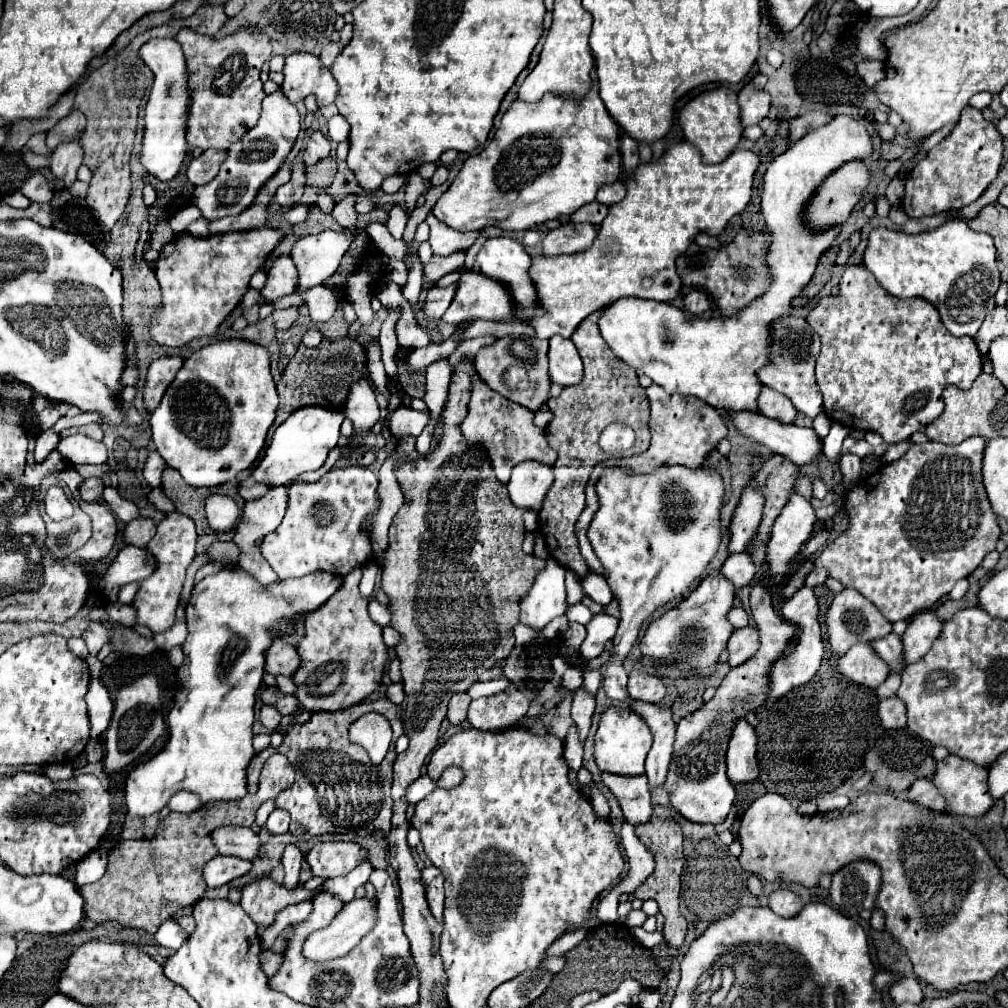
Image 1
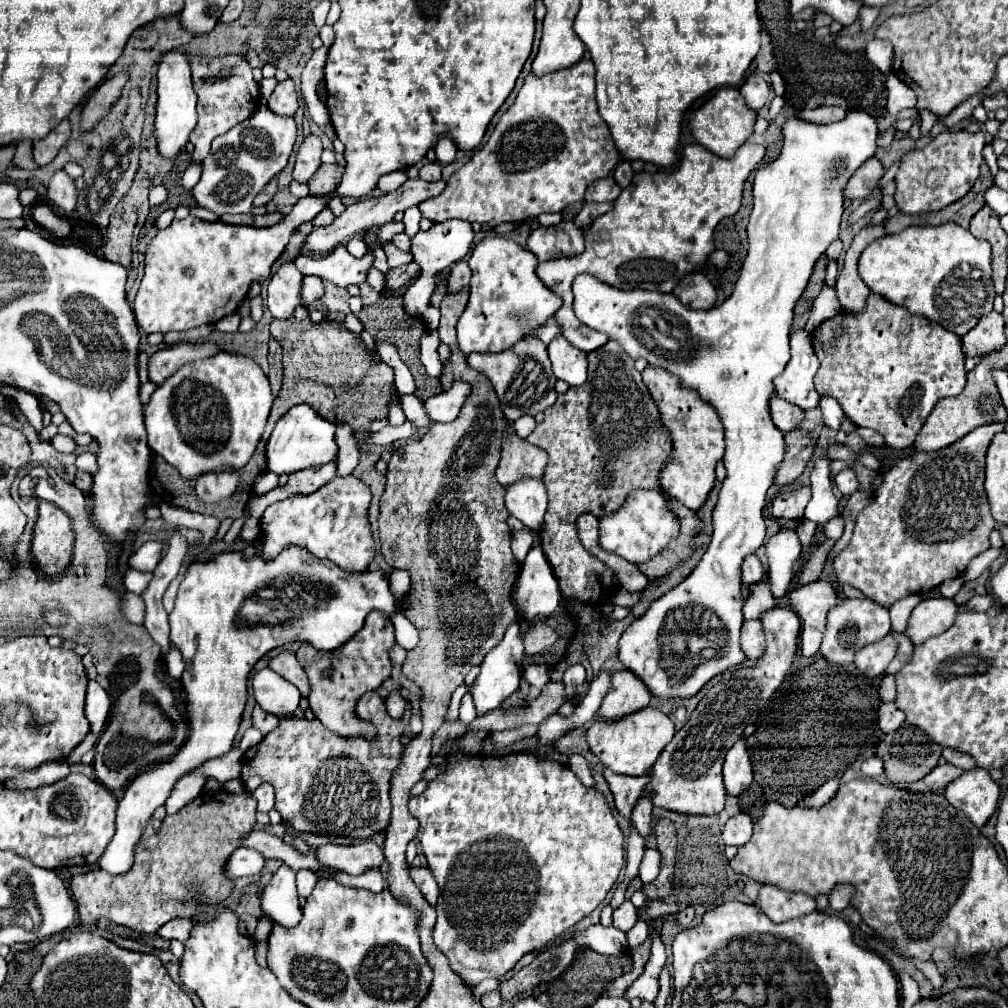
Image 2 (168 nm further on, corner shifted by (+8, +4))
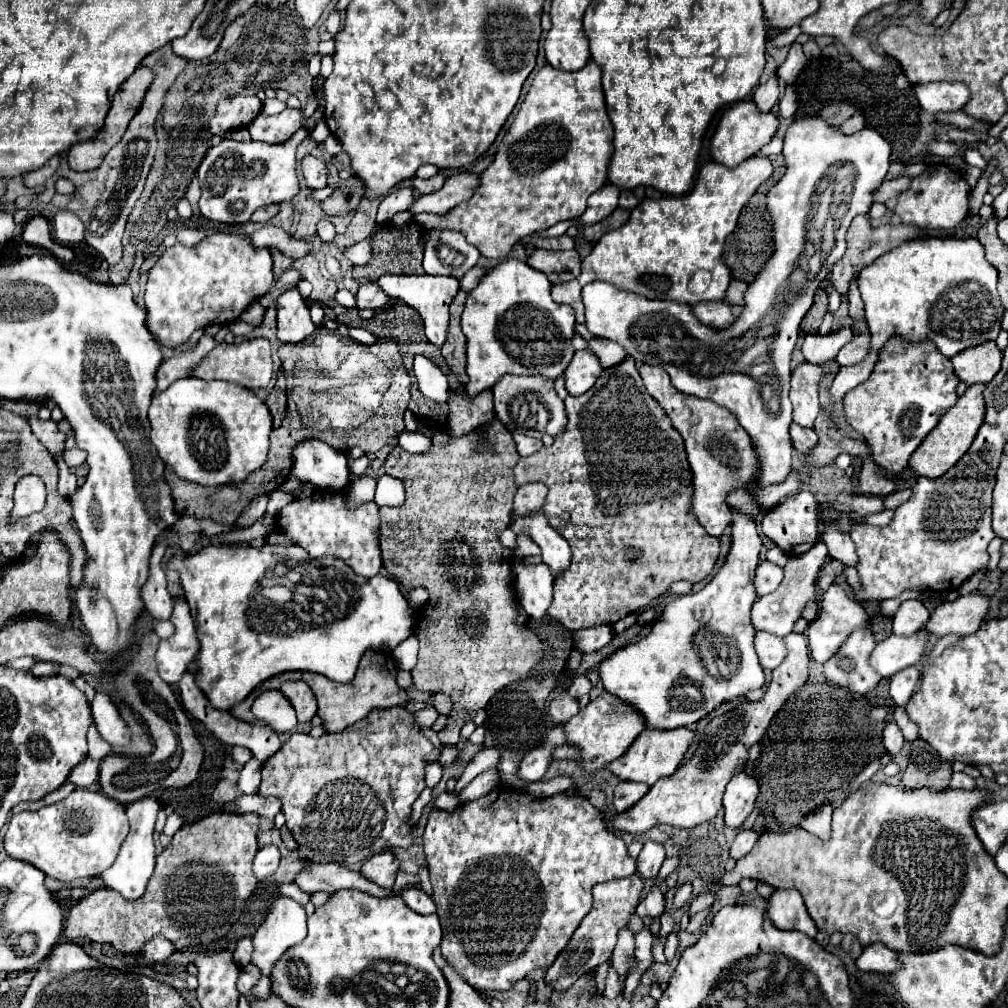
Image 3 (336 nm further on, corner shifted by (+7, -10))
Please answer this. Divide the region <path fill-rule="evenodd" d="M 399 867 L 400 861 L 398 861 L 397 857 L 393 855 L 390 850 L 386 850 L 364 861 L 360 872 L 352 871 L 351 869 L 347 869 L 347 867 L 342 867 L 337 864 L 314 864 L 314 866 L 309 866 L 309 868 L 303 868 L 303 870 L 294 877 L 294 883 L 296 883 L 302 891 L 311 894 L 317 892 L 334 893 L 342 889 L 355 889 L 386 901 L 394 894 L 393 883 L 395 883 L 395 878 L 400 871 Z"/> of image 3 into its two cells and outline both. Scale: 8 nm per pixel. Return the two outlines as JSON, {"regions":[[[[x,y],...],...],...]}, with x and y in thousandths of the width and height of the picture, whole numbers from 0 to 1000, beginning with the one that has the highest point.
{"regions":[[[[383,843],[361,854],[357,865],[372,877],[382,881],[390,881],[392,871],[397,864],[396,860],[397,854],[394,850],[387,843]]],[[[312,857],[307,861],[301,861],[292,870],[292,876],[300,884],[309,887],[352,882],[381,894],[391,887],[390,881],[379,880],[363,872],[359,865],[349,864],[334,857]]]]}

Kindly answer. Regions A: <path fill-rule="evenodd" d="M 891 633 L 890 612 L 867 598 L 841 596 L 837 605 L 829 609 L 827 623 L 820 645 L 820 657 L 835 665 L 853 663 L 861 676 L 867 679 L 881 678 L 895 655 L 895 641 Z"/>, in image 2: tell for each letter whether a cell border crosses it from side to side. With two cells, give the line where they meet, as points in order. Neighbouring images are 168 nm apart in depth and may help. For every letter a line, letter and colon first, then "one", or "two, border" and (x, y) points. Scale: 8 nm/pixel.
A: two, border (889, 634), (862, 646), (853, 655), (853, 662)

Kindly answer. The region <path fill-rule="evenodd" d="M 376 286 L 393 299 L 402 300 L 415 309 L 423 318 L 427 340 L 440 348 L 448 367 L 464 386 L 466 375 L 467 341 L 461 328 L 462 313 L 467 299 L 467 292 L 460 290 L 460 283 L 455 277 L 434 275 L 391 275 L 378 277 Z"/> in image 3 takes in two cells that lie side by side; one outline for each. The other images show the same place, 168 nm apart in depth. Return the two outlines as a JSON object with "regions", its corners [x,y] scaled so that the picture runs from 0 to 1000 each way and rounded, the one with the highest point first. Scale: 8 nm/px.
{"regions":[[[[382,272],[375,275],[373,284],[381,292],[390,297],[399,298],[412,307],[420,315],[421,328],[424,337],[434,345],[439,344],[443,335],[443,325],[446,319],[446,303],[449,296],[456,289],[456,281],[451,275],[431,273],[388,273]]],[[[454,289],[449,300],[446,303],[446,319],[443,325],[443,335],[439,342],[437,344],[438,353],[440,354],[444,364],[460,383],[464,375],[462,372],[462,350],[463,338],[461,331],[457,325],[458,311],[463,297],[463,290]]]]}

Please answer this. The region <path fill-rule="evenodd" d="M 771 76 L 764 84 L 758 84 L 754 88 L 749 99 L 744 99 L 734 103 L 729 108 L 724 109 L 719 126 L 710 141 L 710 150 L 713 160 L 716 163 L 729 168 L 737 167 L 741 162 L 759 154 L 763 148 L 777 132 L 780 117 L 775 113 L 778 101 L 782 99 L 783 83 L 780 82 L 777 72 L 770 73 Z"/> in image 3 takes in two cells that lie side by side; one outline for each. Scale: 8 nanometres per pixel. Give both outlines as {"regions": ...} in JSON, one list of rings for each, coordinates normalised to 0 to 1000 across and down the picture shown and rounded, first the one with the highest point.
{"regions":[[[[768,70],[764,73],[761,81],[752,83],[744,96],[757,111],[769,110],[777,93],[777,82],[774,81],[772,72]]],[[[738,98],[718,108],[713,125],[704,140],[704,149],[710,162],[723,167],[731,166],[735,161],[753,153],[771,131],[774,116],[769,110],[757,111],[749,104],[746,98]]]]}

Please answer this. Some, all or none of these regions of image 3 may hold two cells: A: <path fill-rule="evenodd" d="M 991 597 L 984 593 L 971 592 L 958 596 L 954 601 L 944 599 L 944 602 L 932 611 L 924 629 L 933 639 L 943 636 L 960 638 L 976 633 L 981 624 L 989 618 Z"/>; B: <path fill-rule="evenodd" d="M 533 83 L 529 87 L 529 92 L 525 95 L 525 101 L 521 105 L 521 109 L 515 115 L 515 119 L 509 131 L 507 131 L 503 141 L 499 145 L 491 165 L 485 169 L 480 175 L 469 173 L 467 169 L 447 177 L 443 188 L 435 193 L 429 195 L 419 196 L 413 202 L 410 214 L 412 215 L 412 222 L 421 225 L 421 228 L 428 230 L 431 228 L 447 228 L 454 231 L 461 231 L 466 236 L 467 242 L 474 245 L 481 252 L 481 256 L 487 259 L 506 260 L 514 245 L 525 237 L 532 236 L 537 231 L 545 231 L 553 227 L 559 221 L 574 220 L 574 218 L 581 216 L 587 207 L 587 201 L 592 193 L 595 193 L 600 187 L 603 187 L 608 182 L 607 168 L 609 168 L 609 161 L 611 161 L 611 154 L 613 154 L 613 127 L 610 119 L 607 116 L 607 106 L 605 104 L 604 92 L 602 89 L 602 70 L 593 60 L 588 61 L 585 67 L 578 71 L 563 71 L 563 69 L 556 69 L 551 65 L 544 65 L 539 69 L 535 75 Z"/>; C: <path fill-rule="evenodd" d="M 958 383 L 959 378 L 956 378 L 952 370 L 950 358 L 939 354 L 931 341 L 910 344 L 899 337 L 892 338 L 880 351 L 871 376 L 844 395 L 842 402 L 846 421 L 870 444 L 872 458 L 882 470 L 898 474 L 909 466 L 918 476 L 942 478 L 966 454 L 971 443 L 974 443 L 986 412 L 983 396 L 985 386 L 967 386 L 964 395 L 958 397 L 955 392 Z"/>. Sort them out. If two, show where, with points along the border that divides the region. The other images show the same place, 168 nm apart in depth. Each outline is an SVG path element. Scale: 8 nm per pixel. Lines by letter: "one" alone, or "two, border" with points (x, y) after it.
A: one
B: two, border (480, 175), (479, 183), (470, 197), (443, 214), (419, 212), (412, 215)
C: two, border (958, 397), (911, 453), (908, 458), (908, 465)

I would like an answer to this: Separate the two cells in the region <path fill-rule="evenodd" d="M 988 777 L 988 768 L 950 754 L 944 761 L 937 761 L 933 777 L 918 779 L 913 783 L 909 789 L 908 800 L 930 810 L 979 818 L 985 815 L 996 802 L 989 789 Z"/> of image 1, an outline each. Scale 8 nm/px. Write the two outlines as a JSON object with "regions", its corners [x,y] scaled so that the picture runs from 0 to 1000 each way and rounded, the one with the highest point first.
{"regions":[[[[942,748],[937,755],[930,755],[929,766],[924,771],[924,775],[938,793],[939,806],[950,810],[971,812],[977,809],[988,796],[981,783],[980,771],[980,762]]],[[[924,772],[911,773],[902,783],[903,796],[923,804],[938,805],[939,797]]]]}

